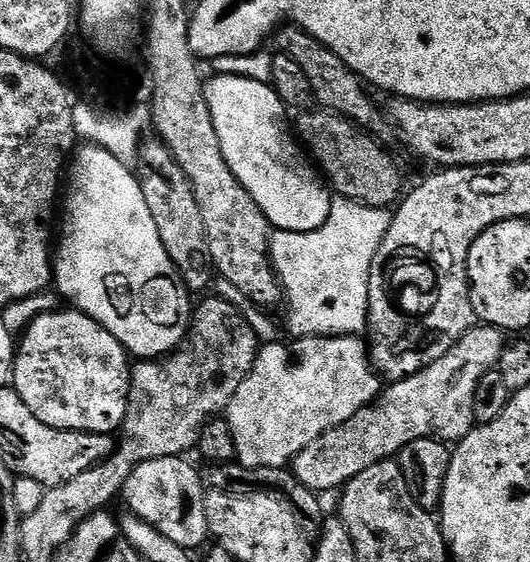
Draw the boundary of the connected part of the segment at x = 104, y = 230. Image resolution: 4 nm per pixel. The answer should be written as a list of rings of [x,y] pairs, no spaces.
[[[82,144],[72,154],[67,169],[63,209],[64,205],[65,222],[61,229],[59,225],[59,240],[53,258],[56,292],[71,303],[72,308],[86,313],[102,327],[109,329],[111,335],[115,335],[115,339],[119,339],[121,346],[134,358],[156,359],[172,353],[189,334],[194,306],[189,305],[190,290],[185,288],[175,263],[171,263],[171,255],[167,255],[163,239],[159,239],[159,227],[155,227],[155,219],[147,208],[147,199],[143,199],[136,172],[119,163],[110,151]]]

